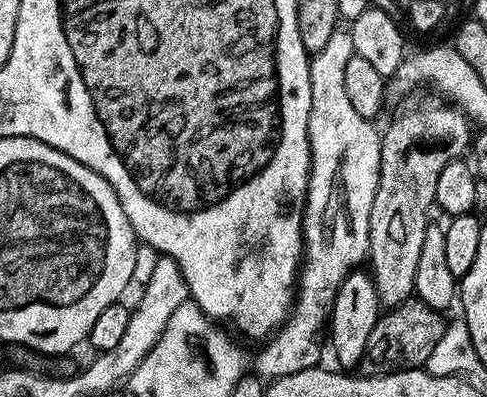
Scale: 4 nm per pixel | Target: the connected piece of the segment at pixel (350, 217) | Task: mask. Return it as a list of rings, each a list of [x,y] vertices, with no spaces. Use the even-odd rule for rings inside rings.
[[[339,29],[310,61],[310,180],[306,190],[306,210],[302,212],[304,258],[298,272],[296,298],[290,317],[261,344],[256,371],[266,381],[319,366],[322,347],[324,351],[324,332],[338,286],[346,275],[363,266],[370,249],[368,217],[380,181],[382,136],[371,120],[356,113],[356,108],[348,101],[348,92],[344,90],[344,68],[353,55],[349,30]]]

